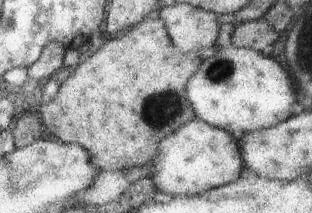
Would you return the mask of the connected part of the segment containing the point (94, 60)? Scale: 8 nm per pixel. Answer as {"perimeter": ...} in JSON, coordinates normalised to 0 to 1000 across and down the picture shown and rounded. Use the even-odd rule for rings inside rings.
{"perimeter":[[[468,80],[465,94],[455,94],[446,113],[429,117],[388,164],[353,178],[314,244],[292,249],[282,268],[266,268],[247,310],[192,352],[192,413],[179,451],[167,469],[144,469],[128,498],[125,521],[135,549],[135,582],[147,620],[167,629],[186,662],[205,676],[244,676],[256,685],[256,695],[269,695],[269,704],[282,714],[282,732],[288,732],[295,789],[308,789],[308,798],[410,803],[429,784],[465,779],[506,723],[506,676],[513,676],[513,657],[519,657],[526,638],[564,620],[564,601],[577,601],[577,592],[590,592],[596,573],[612,573],[628,559],[622,516],[615,516],[615,498],[603,488],[603,460],[596,460],[596,394],[603,394],[603,376],[635,333],[647,296],[647,272],[660,254],[663,249],[647,239],[603,244],[603,254],[577,244],[545,192],[526,103],[513,85]]]}

